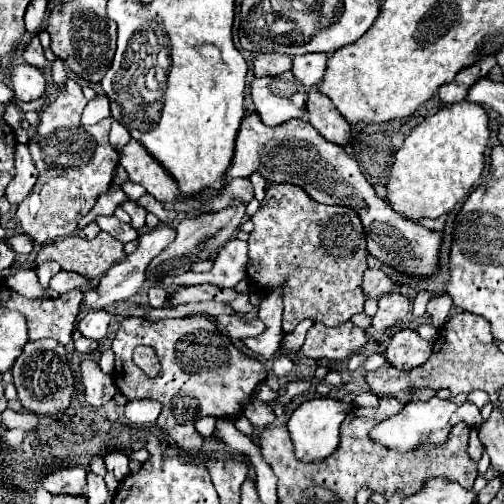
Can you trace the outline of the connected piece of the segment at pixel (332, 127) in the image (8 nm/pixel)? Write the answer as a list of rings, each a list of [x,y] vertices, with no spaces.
[[[311,88],[309,92],[309,100],[307,100],[307,116],[309,116],[309,124],[317,128],[317,132],[339,146],[349,146],[351,138],[353,138],[353,130],[347,124],[347,120],[343,120],[343,116],[333,108],[331,100],[327,96],[323,96],[317,88]]]

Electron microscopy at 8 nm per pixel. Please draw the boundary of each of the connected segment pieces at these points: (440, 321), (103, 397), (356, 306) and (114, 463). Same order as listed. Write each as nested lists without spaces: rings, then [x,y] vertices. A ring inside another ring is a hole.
[[[441,294],[437,298],[431,298],[429,304],[427,304],[427,314],[431,318],[431,326],[433,328],[441,328],[449,316],[449,310],[451,310],[451,298],[447,294]]]
[[[83,360],[81,376],[83,376],[83,386],[85,386],[85,398],[91,406],[103,406],[115,396],[117,386],[113,382],[113,376],[105,374],[97,362]]]
[[[273,184],[269,186],[261,208],[251,216],[255,224],[249,234],[249,264],[247,280],[251,292],[267,294],[273,288],[283,292],[283,334],[295,330],[295,326],[309,318],[313,322],[323,322],[325,326],[337,326],[347,322],[353,314],[363,312],[365,294],[361,290],[363,272],[367,268],[367,248],[365,234],[359,216],[351,208],[330,206],[311,200],[307,192],[293,184]]]
[[[109,452],[103,456],[105,460],[105,468],[115,474],[119,480],[123,480],[129,474],[129,458],[121,452]]]

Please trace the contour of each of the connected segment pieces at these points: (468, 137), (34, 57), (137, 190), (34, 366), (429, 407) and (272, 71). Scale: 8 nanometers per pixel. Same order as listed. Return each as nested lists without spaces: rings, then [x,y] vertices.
[[[469,100],[443,106],[425,118],[405,138],[389,170],[387,200],[391,208],[407,220],[439,218],[451,212],[457,202],[467,198],[485,168],[485,150],[489,144],[487,112]]]
[[[33,36],[31,42],[25,46],[25,50],[23,50],[23,58],[25,58],[29,64],[37,66],[37,68],[47,66],[47,60],[45,60],[45,56],[43,56],[43,46],[41,46],[41,42],[39,42],[37,36]]]
[[[131,180],[123,182],[123,184],[121,184],[121,188],[123,188],[123,192],[127,194],[127,200],[137,200],[137,198],[141,198],[141,196],[145,194],[145,188],[143,188],[141,184],[131,182]]]
[[[55,340],[27,342],[11,370],[17,396],[25,410],[33,414],[59,414],[69,406],[69,398],[73,394],[73,374],[69,370],[63,344]]]
[[[435,396],[429,402],[411,402],[399,414],[387,418],[385,422],[379,422],[371,430],[371,438],[377,444],[383,444],[391,450],[411,452],[419,444],[443,444],[443,440],[447,440],[447,436],[449,436],[451,426],[455,426],[457,422],[465,422],[469,428],[481,428],[483,418],[481,418],[479,408],[471,402],[465,402],[459,406],[453,400],[441,400]]]
[[[257,54],[253,58],[253,72],[257,78],[261,76],[277,76],[291,68],[291,58],[283,54]]]

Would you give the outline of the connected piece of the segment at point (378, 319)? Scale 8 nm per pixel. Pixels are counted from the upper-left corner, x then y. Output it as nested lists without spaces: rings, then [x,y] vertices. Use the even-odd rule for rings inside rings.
[[[391,292],[391,294],[383,294],[379,298],[379,310],[373,316],[371,328],[373,330],[385,330],[391,328],[393,324],[397,324],[399,320],[405,318],[405,314],[411,310],[411,300],[399,292]]]

